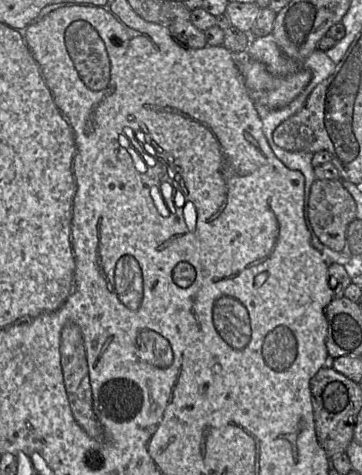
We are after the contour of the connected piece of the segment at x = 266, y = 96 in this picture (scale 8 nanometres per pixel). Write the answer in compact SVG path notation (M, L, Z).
M246 53L234 54L246 88L255 104L278 109L292 102L309 84L311 72L301 68L285 76L271 74L265 65Z

